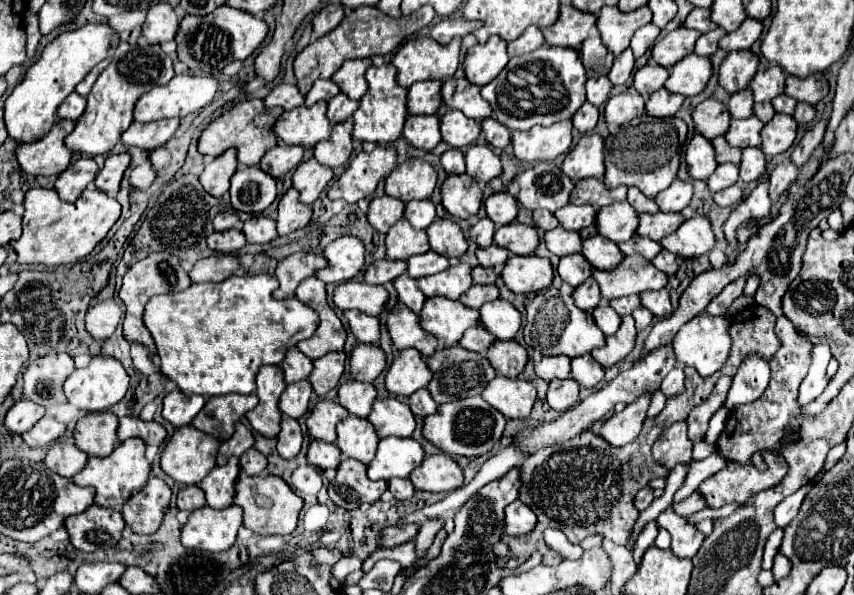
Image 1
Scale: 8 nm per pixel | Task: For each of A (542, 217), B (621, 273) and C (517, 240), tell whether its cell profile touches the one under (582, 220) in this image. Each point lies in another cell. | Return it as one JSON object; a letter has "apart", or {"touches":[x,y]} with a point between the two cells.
{"A":{"touches":[556,218]},"B":"apart","C":"apart"}

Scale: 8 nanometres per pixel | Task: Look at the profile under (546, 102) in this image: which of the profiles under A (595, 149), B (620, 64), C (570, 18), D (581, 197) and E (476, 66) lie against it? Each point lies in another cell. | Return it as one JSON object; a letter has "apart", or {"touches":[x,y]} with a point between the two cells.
{"A":"apart","B":"apart","C":{"touches":[561,46]},"D":"apart","E":{"touches":[497,74]}}

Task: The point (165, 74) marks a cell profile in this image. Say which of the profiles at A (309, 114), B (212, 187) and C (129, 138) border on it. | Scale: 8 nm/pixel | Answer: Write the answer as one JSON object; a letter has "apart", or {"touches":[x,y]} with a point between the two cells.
{"A":"apart","B":"apart","C":{"touches":[125,130]}}

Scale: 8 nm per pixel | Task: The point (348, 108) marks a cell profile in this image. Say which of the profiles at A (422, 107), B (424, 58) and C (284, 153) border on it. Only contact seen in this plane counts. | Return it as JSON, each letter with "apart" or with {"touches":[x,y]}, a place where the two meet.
{"A":"apart","B":"apart","C":"apart"}

